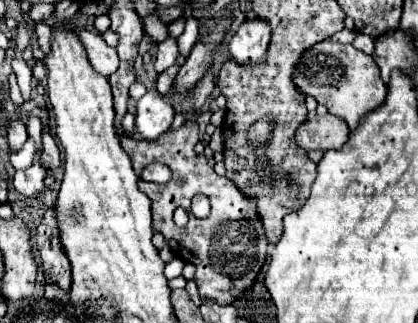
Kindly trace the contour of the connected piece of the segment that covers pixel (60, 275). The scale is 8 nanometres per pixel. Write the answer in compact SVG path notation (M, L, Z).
M48 210L36 228L34 244L42 260L42 270L46 278L56 284L62 292L70 292L70 262L66 254L62 252L60 240L58 240L58 222L54 218L54 212Z

